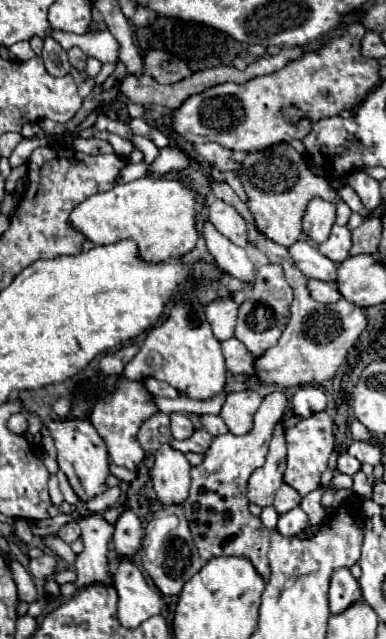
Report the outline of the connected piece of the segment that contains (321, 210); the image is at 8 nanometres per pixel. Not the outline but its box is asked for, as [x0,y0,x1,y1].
[303,198,335,244]

